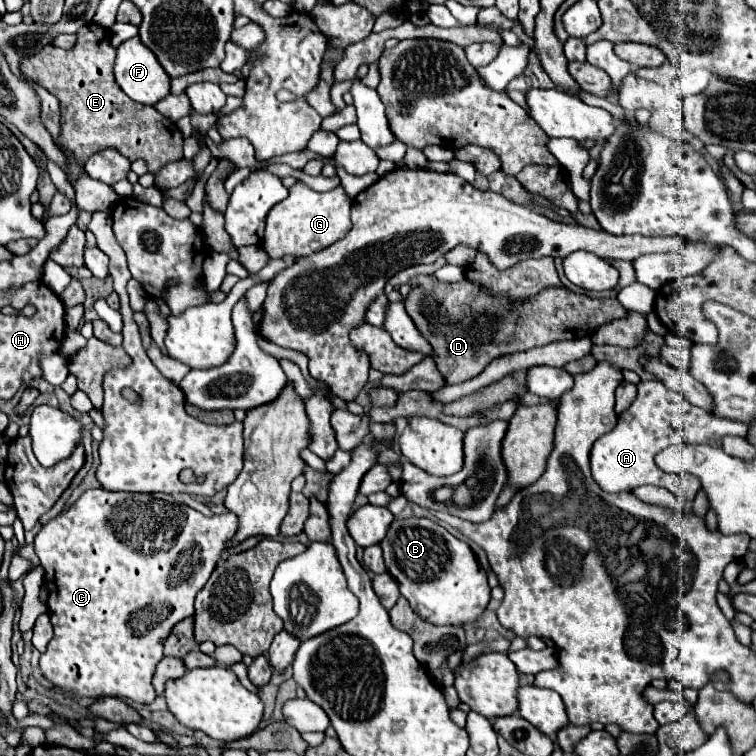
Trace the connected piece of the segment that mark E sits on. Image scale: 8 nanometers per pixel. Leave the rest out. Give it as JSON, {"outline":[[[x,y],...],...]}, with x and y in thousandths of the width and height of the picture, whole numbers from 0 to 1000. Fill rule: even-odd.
{"outline":[[[118,30],[102,41],[102,60],[97,65],[57,62],[57,67],[30,78],[25,86],[33,104],[52,110],[81,136],[81,176],[73,189],[89,210],[89,239],[104,237],[112,229],[115,210],[142,194],[152,194],[171,213],[192,210],[200,229],[242,208],[242,179],[234,165],[202,142],[168,131],[152,110],[149,83],[152,65],[144,60],[142,38]]]}

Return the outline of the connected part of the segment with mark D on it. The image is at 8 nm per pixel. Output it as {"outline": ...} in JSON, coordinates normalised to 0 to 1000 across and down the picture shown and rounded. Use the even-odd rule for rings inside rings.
{"outline":[[[552,364],[541,372],[541,377],[544,385],[533,398],[536,411],[549,425],[549,433],[554,433],[554,440],[570,454],[573,478],[594,509],[631,499],[652,475],[671,467],[716,459],[729,451],[782,443],[803,427],[803,414],[806,425],[827,422],[832,414],[816,396],[782,396],[776,390],[763,390],[747,380],[724,380],[697,401],[671,401],[671,396],[660,396],[660,390],[644,390],[634,374],[623,374],[620,369],[612,369],[607,374],[586,374],[573,364]]]}

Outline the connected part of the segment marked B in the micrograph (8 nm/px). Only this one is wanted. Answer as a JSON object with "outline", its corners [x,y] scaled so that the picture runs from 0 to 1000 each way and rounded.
{"outline":[[[562,684],[520,687],[501,721],[512,755],[525,766],[530,787],[562,821],[573,827],[612,827],[642,808],[649,792],[644,758],[634,750],[623,724],[581,692]]]}

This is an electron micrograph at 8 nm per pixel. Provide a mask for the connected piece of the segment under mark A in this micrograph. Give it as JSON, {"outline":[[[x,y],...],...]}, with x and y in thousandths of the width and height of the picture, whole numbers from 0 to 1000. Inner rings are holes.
{"outline":[[[848,504],[843,509],[843,525],[835,538],[819,549],[813,567],[787,583],[782,594],[782,623],[784,634],[798,649],[821,652],[837,649],[848,642],[869,642],[888,649],[901,663],[917,663],[925,649],[925,634],[877,626],[864,604],[885,589],[896,586],[938,586],[951,591],[951,581],[956,575],[980,575],[988,578],[988,560],[978,560],[972,554],[954,554],[946,546],[935,546],[909,528],[880,512],[874,504]]]}

